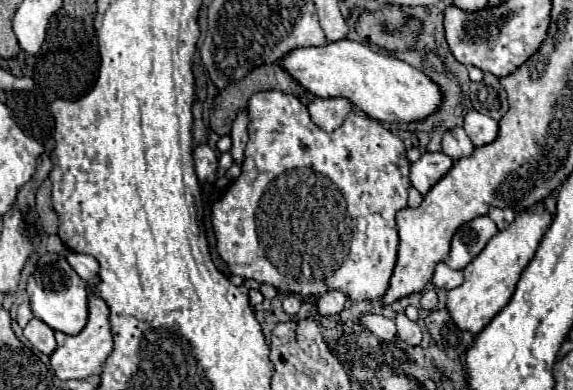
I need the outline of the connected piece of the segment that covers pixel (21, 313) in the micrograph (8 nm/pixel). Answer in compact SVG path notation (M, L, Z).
M28 301L20 303L20 307L18 307L16 311L16 321L18 325L20 325L20 327L26 327L32 317L34 317L34 315L32 315L30 303L28 303Z

